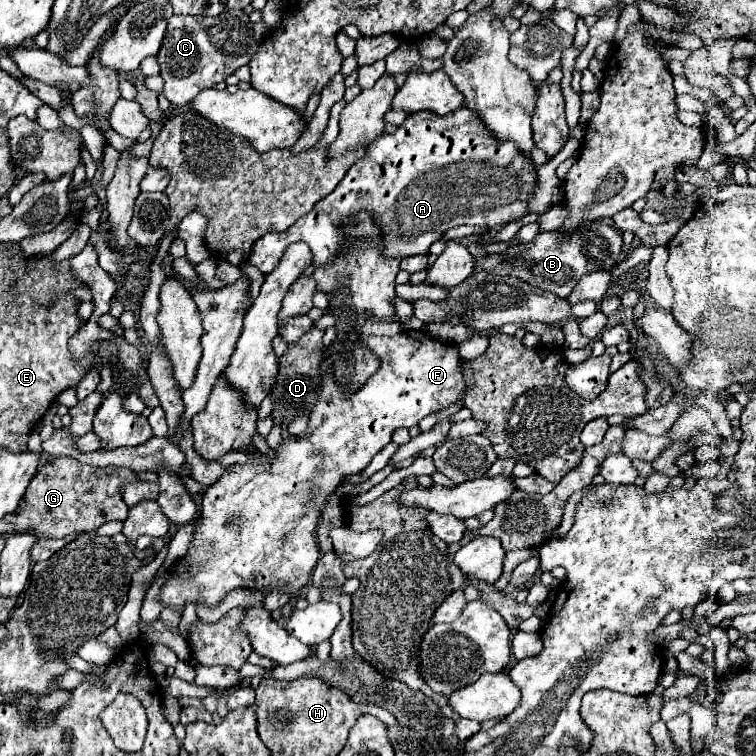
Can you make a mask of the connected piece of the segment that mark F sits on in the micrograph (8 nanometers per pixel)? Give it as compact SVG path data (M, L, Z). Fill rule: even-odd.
M398 332L396 336L366 336L366 346L376 352L380 356L380 362L382 362L382 368L370 378L370 382L366 382L366 386L362 386L362 390L358 390L356 394L352 396L344 396L340 392L340 388L334 384L334 380L328 376L328 366L326 366L326 376L322 380L322 392L320 392L320 400L318 400L318 406L312 410L310 414L310 424L308 424L308 430L298 436L296 440L284 440L284 446L278 450L278 458L270 458L266 454L260 454L260 458L252 460L250 464L234 464L230 470L226 470L220 480L216 484L212 484L204 496L202 496L202 514L200 518L194 522L194 532L192 532L192 546L188 550L188 554L184 558L190 558L190 568L186 572L178 572L176 568L172 568L168 574L166 574L166 582L162 584L160 588L160 602L164 608L172 608L176 612L184 612L186 604L196 604L196 606L208 606L208 608L216 608L228 592L232 590L238 590L238 588L254 588L254 590L284 590L290 594L290 598L296 598L300 594L300 590L308 584L310 580L310 574L312 574L312 568L316 566L316 560L320 558L320 550L316 548L316 538L314 538L314 530L316 530L316 524L318 524L318 518L320 518L320 512L322 512L322 506L328 498L330 492L334 492L340 482L342 482L342 476L346 474L356 474L360 470L364 470L370 460L374 458L374 454L378 454L390 440L392 440L392 434L396 428L410 428L414 424L418 424L424 416L428 414L434 414L446 406L452 406L460 396L462 396L462 390L466 388L466 382L464 382L464 376L462 376L462 358L458 354L458 348L452 346L452 344L446 344L442 340L437 340L428 333L416 334L416 332Z

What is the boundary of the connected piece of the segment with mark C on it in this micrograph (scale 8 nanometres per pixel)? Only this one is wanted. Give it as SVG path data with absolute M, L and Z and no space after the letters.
M228 10L220 16L172 16L158 52L160 74L164 78L164 96L174 106L190 104L196 94L226 80L240 66L248 64L258 52L250 16L244 10Z

